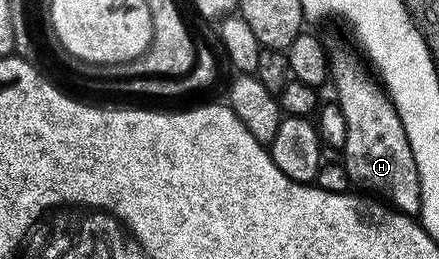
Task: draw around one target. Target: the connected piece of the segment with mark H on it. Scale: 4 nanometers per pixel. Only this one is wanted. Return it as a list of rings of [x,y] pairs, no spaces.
[[[336,59],[333,64],[333,84],[335,80],[335,92],[339,95],[336,96],[337,102],[347,123],[341,163],[345,166],[352,185],[360,184],[365,191],[371,192],[367,194],[374,194],[396,212],[418,217],[421,182],[405,126],[382,83],[368,72],[355,60]]]

